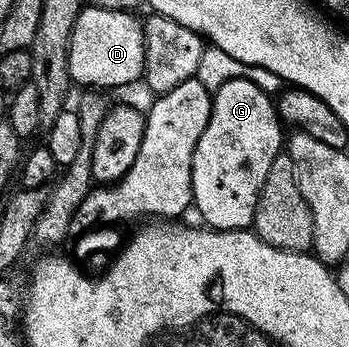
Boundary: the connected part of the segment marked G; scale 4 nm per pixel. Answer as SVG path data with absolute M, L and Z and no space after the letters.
M244 78L229 80L214 91L209 124L197 140L191 165L191 201L210 229L246 230L254 223L255 209L259 203L259 193L265 184L265 176L269 176L273 160L285 146L284 127L271 96L268 91L257 88L257 84Z

